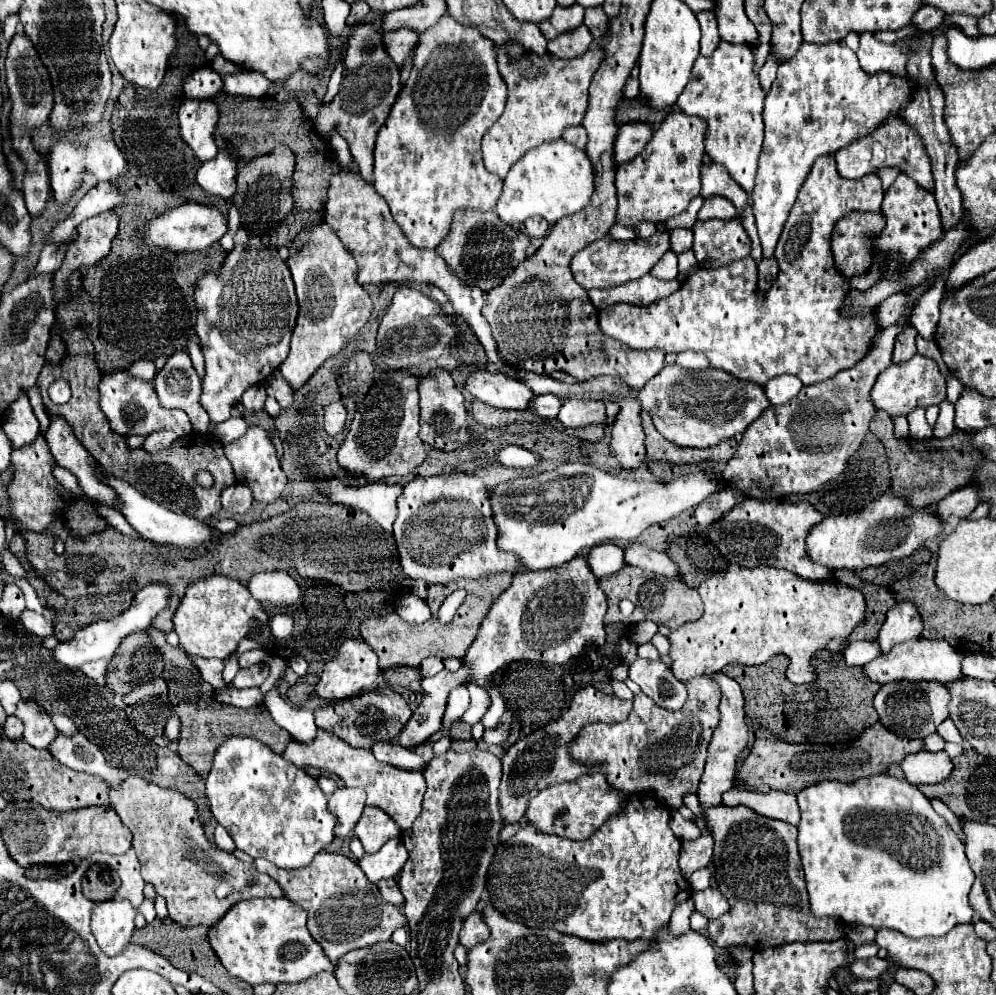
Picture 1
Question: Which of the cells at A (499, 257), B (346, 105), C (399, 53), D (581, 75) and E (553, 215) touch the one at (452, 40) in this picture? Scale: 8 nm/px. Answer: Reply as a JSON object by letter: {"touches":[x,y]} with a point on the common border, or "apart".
{"A":{"touches":[452,218]},"B":{"touches":[377,133]},"C":{"touches":[417,41]},"D":{"touches":[496,120]},"E":{"touches":[499,195]}}

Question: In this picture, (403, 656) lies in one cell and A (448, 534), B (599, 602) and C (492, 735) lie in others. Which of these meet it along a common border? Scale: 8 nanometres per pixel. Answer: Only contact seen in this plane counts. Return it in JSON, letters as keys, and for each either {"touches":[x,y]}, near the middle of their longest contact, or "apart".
{"A":{"touches":[470,578]},"B":{"touches":[484,616]},"C":"apart"}

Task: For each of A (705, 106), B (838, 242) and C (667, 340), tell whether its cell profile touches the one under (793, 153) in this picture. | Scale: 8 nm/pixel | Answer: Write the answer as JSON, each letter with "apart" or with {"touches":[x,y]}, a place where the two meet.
{"A":{"touches":[762,142]},"B":"apart","C":{"touches":[796,198]}}

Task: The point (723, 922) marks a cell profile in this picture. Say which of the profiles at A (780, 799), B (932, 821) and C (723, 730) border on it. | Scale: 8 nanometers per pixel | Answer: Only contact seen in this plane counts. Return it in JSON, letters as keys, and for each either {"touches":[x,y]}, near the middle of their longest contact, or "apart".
{"A":{"touches":[759,813]},"B":{"touches":[806,886]},"C":{"touches":[703,805]}}

